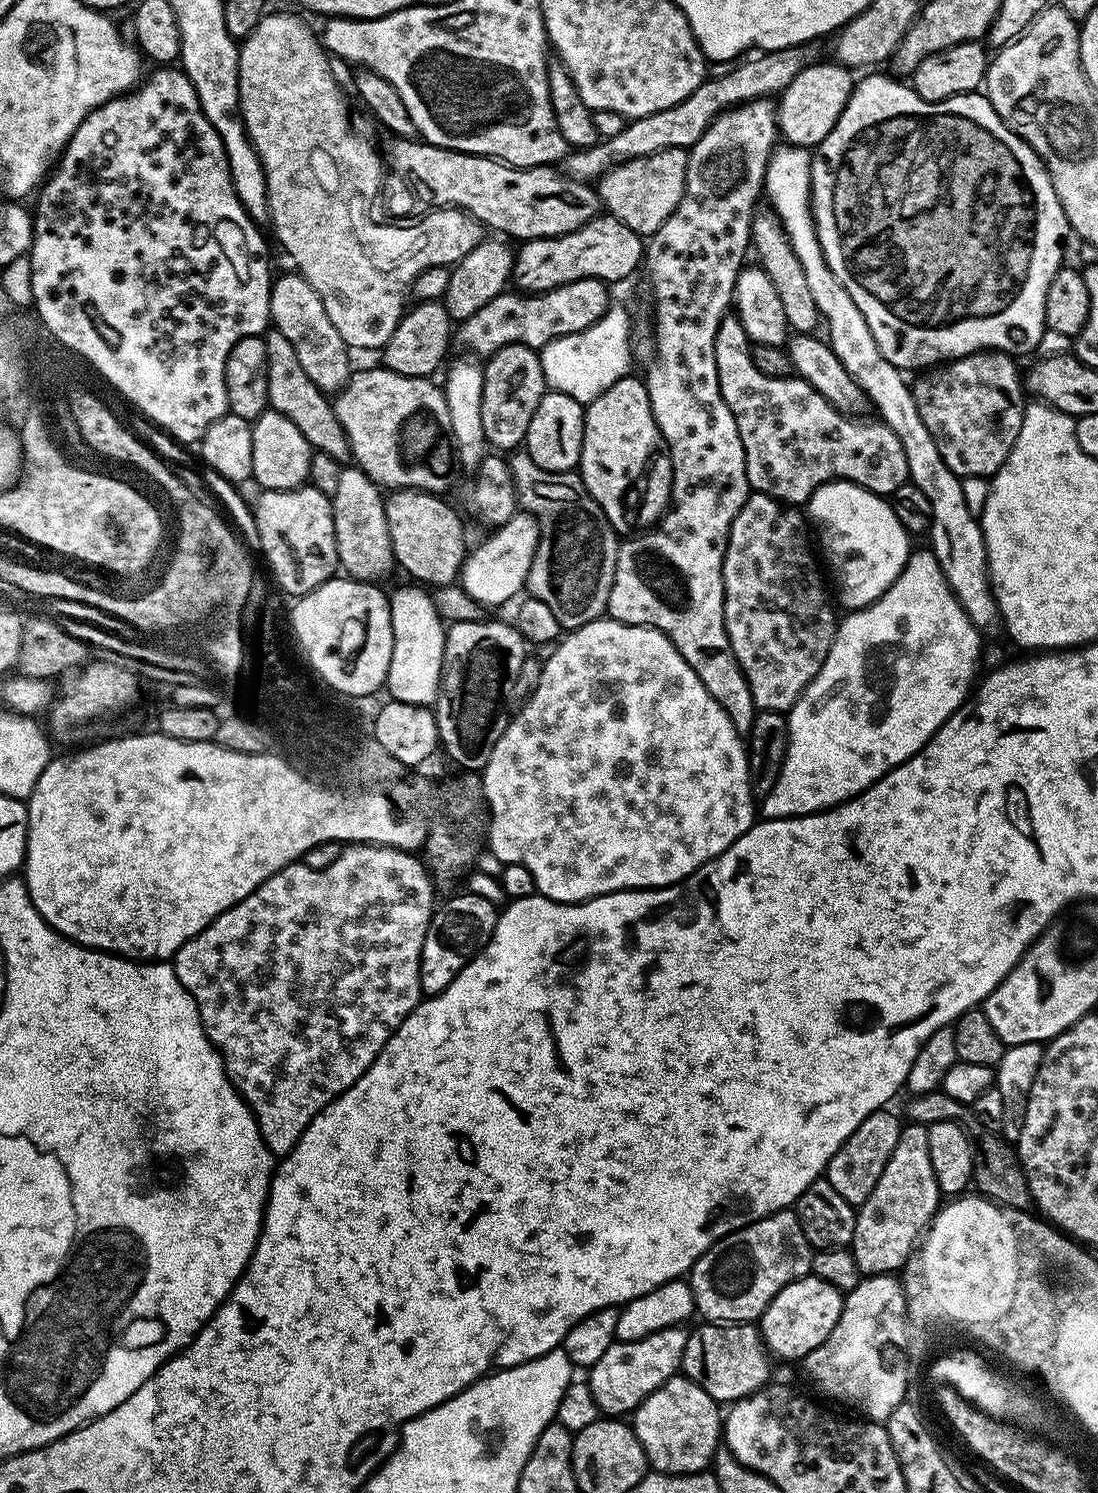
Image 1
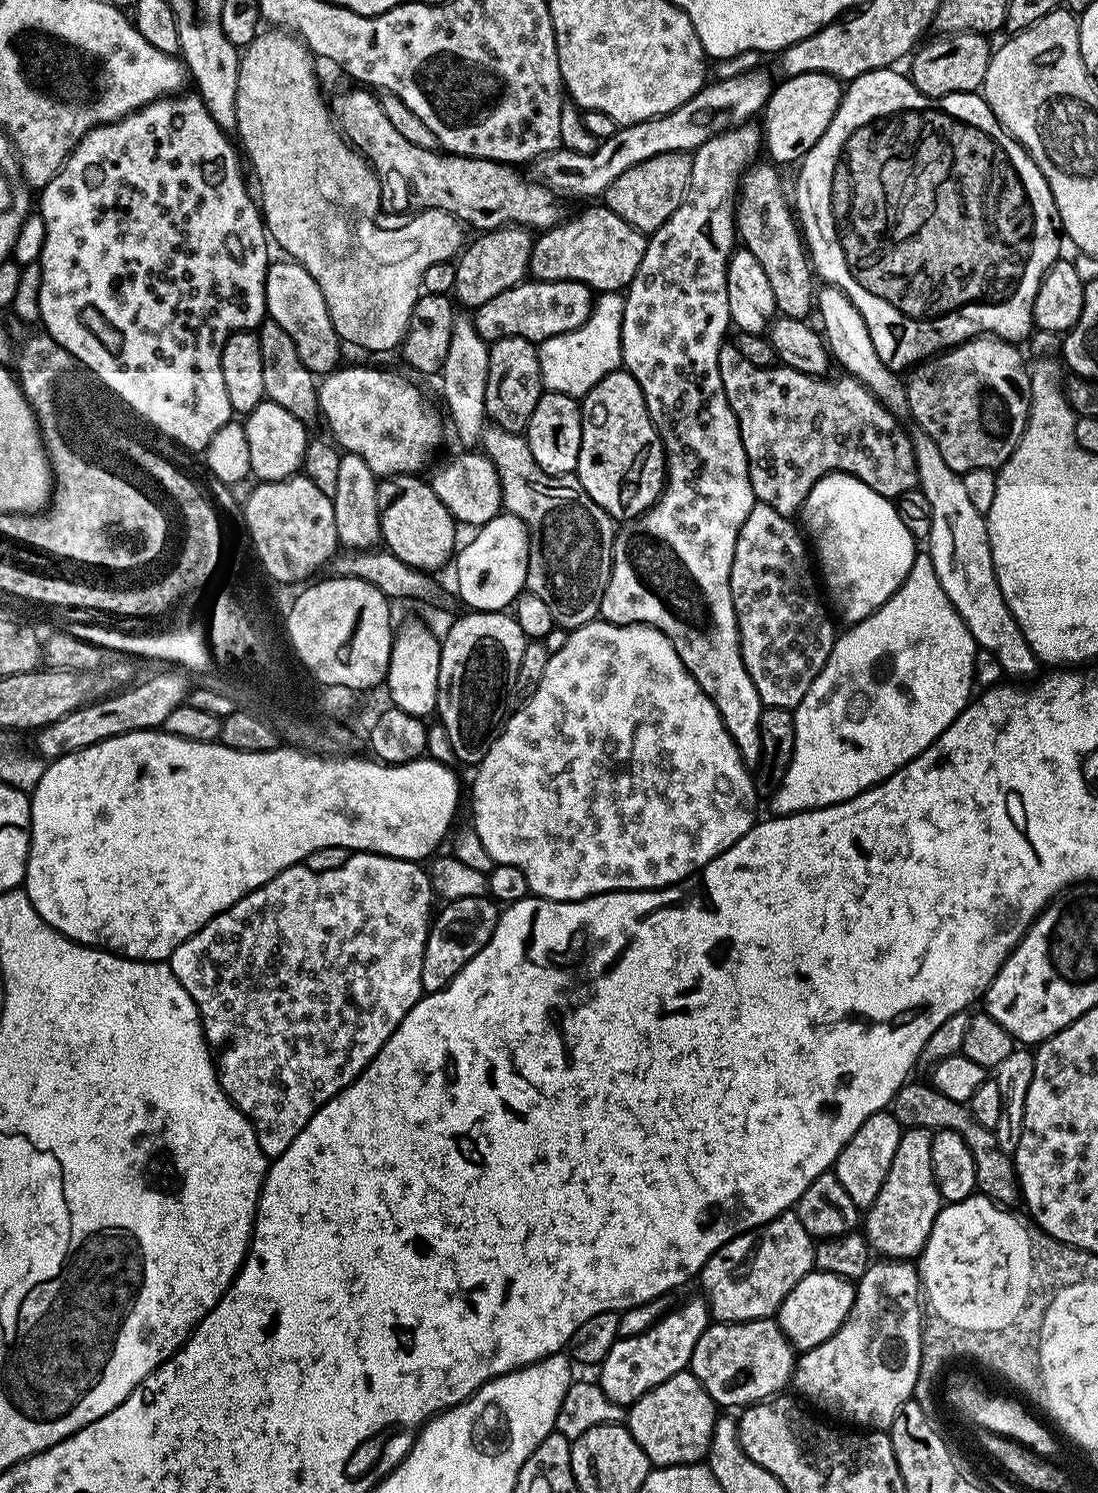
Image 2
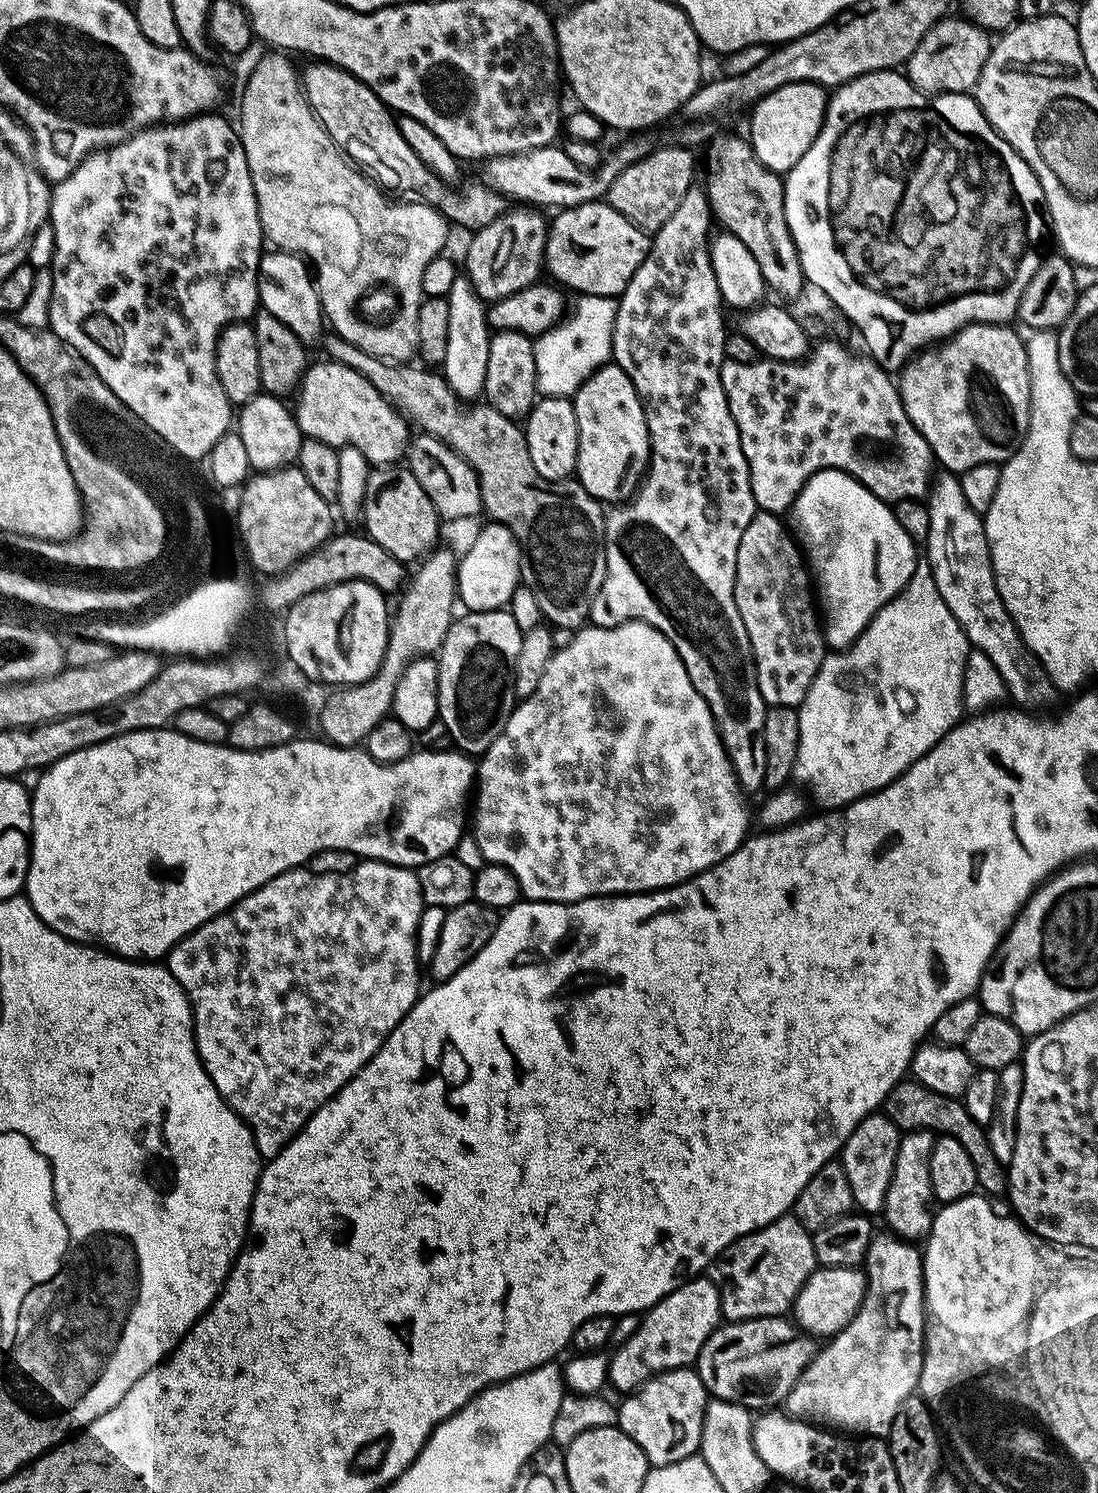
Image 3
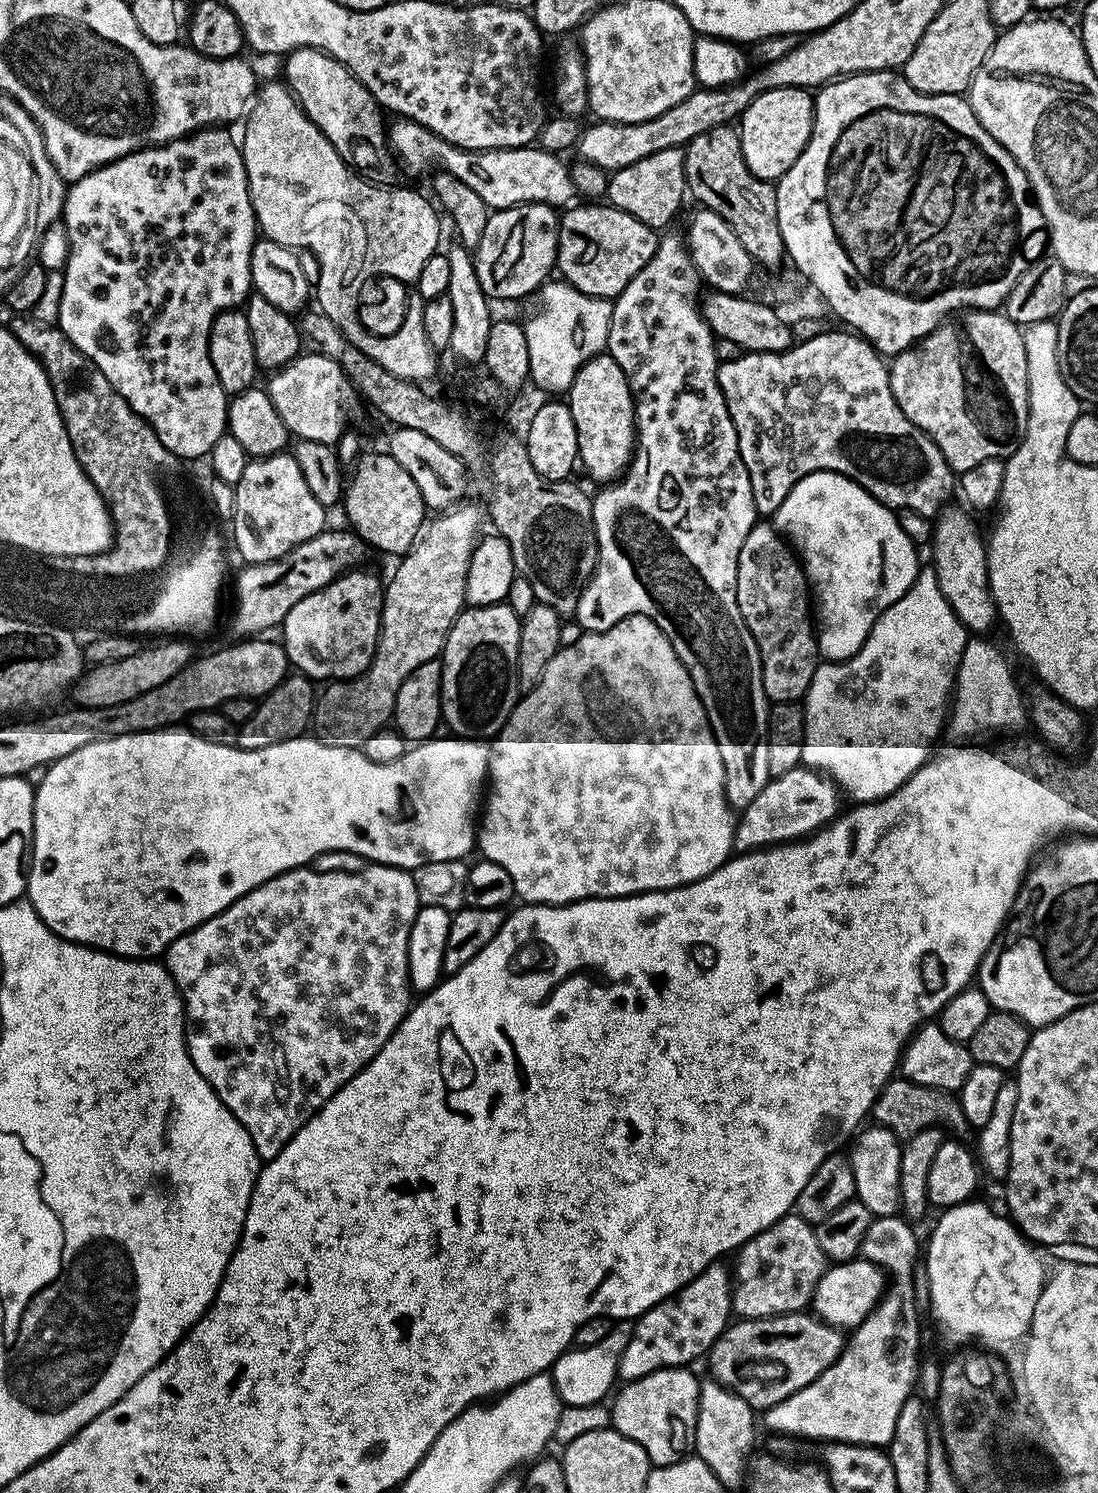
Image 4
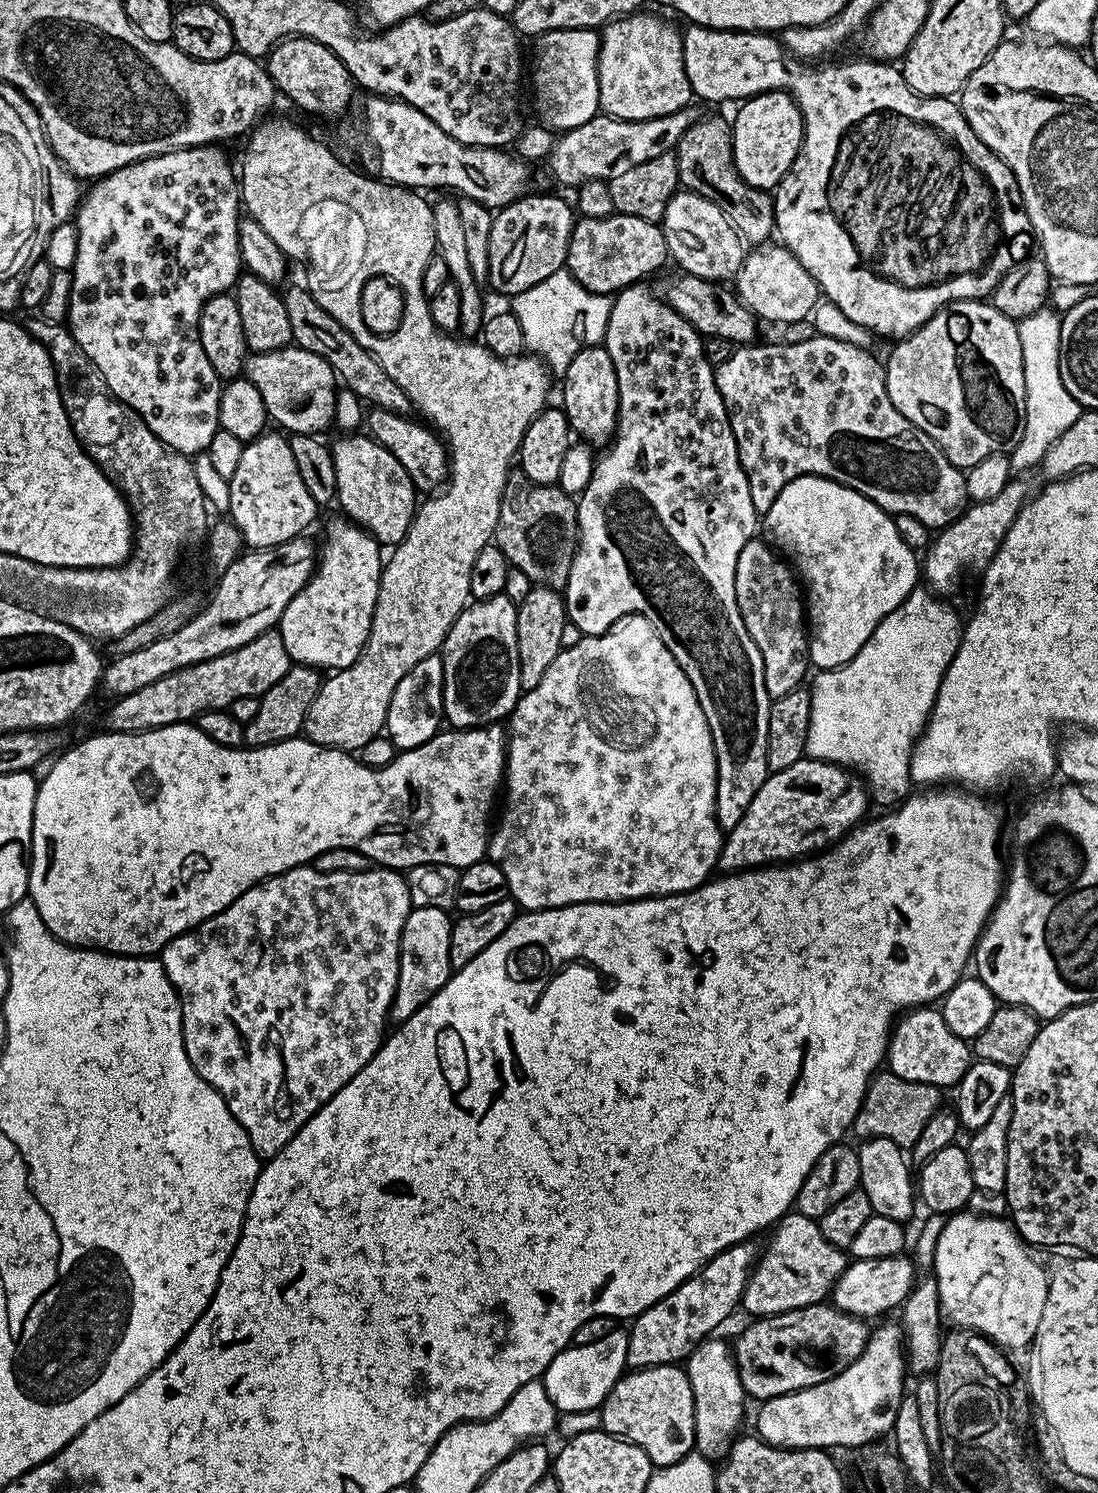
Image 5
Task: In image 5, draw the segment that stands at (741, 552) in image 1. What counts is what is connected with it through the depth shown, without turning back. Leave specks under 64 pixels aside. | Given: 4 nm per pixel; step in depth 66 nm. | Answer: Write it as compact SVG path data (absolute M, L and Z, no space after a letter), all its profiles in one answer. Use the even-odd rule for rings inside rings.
M754 538L742 546L734 590L742 622L746 622L746 630L754 638L754 646L758 646L758 654L762 654L766 694L774 701L801 687L804 675L810 672L806 600L791 563L767 539L760 539Z

